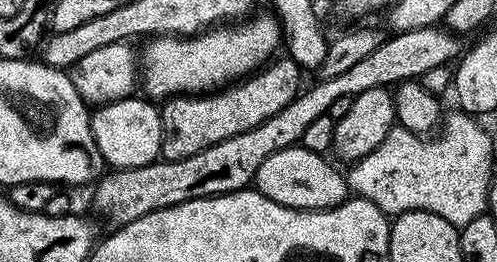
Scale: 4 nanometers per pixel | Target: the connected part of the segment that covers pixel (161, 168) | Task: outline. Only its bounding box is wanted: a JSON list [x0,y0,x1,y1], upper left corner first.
[93,25,461,225]

